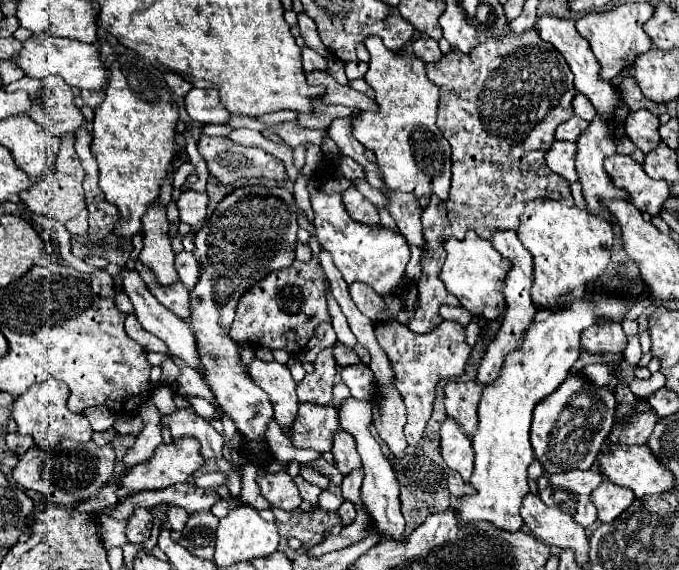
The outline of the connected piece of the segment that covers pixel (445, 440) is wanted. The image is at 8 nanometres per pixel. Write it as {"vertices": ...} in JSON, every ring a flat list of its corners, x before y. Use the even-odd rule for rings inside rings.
{"vertices":[[447,418,441,426,441,456,451,470,457,470,465,482,469,482,475,466,475,452,471,440,461,434,459,424]]}

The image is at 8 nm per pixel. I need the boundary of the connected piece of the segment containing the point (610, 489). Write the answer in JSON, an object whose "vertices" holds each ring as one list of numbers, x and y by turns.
{"vertices":[[603,476,603,482,593,490,591,500,597,506,599,522,611,522,633,504,635,494,623,486,611,484,611,480]]}

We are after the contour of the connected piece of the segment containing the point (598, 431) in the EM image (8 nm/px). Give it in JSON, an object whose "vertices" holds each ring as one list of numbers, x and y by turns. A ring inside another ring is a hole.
{"vertices":[[579,372,569,374,567,380,551,396,547,396,547,400,541,400,533,410,531,444,537,460,551,474,561,474,567,470,589,470,595,464,605,444,607,432,613,428,615,412,617,412,617,400,615,400,615,392,609,386,595,386,591,380,587,380]]}

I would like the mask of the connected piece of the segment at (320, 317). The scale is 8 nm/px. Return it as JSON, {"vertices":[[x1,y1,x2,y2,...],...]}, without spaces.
{"vertices":[[311,258,309,262,295,262,289,268,269,274,239,300,235,320,227,326,227,334,235,342,247,342,253,346,267,346,271,350,285,350,293,358,301,356,315,334,315,328,321,322,329,322,327,312,327,280,319,266,319,260]]}

